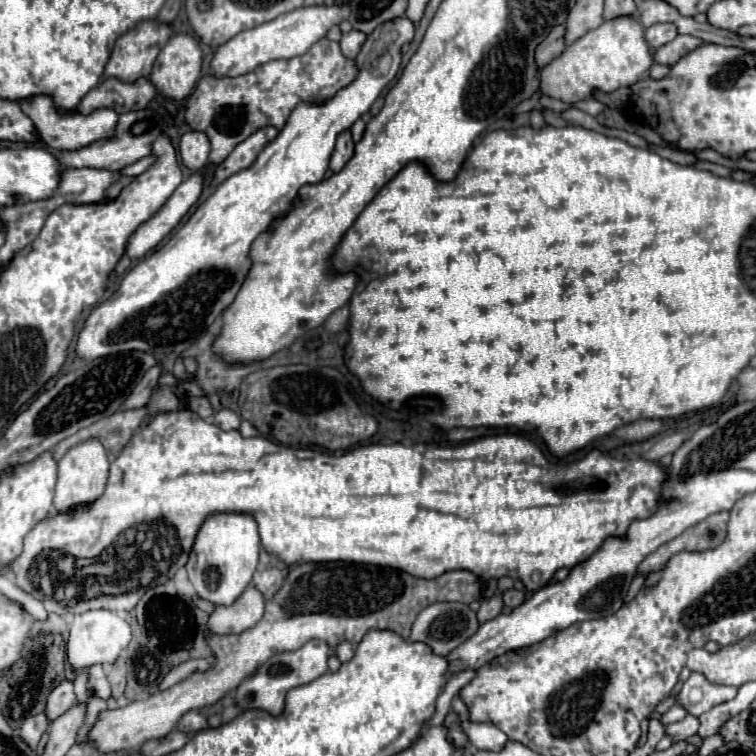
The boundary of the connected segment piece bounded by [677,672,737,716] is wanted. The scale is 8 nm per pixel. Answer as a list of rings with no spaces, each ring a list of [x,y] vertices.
[[[693,672],[689,676],[689,680],[683,684],[677,704],[685,706],[689,710],[689,714],[701,716],[701,714],[709,712],[713,706],[731,700],[735,694],[737,694],[737,688],[711,684],[703,674]]]

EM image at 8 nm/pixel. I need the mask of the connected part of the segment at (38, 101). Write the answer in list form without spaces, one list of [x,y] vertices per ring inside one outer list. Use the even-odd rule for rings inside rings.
[[[39,94],[39,96],[33,96],[33,98],[25,98],[19,102],[21,110],[33,120],[35,128],[39,130],[41,134],[41,140],[61,152],[61,150],[79,150],[83,146],[89,146],[91,142],[99,140],[99,138],[105,138],[105,136],[111,136],[113,130],[115,130],[115,124],[117,124],[117,118],[119,114],[115,110],[109,110],[109,108],[101,108],[101,110],[95,110],[93,114],[77,114],[77,112],[69,112],[69,110],[61,110],[57,106],[53,106],[53,98],[45,96],[45,94]]]

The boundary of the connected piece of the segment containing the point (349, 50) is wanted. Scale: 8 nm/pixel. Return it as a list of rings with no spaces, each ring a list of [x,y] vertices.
[[[351,30],[349,34],[343,34],[343,38],[341,38],[341,52],[347,58],[357,58],[365,40],[367,40],[365,34],[361,34],[359,30]]]

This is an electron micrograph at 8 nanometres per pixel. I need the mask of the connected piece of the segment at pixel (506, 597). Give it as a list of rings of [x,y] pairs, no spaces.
[[[507,590],[507,592],[503,592],[503,602],[509,608],[517,608],[517,606],[521,606],[521,602],[525,602],[525,596],[527,594],[523,590]]]

